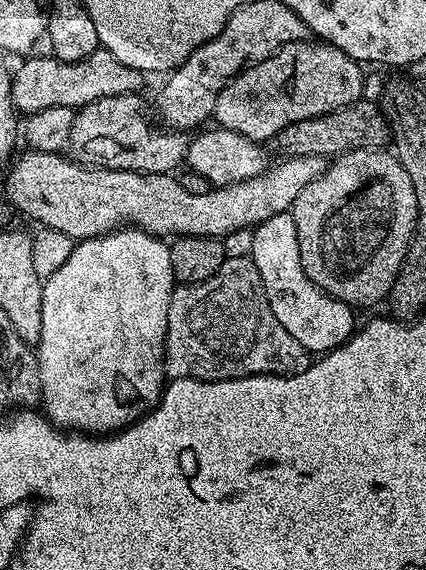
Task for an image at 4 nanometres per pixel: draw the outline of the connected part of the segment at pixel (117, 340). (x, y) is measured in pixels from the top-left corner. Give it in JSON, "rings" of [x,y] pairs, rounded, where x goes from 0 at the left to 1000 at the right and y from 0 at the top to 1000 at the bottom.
{"rings":[[[308,396],[284,400],[270,407],[251,407],[246,414],[185,423],[176,439],[164,446],[164,453],[155,453],[155,461],[141,472],[127,474],[127,481],[117,481],[103,491],[103,507],[99,509],[99,586],[82,605],[80,616],[85,632],[94,639],[99,716],[124,744],[150,754],[167,754],[178,761],[270,761],[284,751],[312,744],[317,737],[329,737],[345,723],[366,714],[390,679],[385,602],[390,600],[399,523],[411,498],[413,489],[399,467],[397,430],[378,416],[354,414],[352,409]]]}

